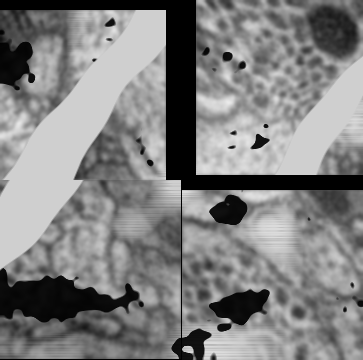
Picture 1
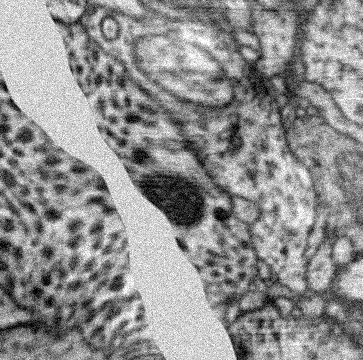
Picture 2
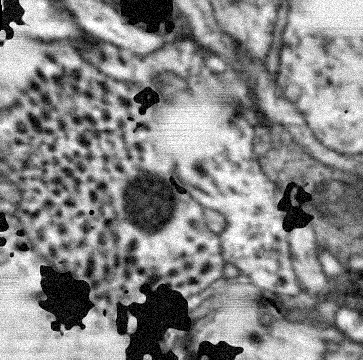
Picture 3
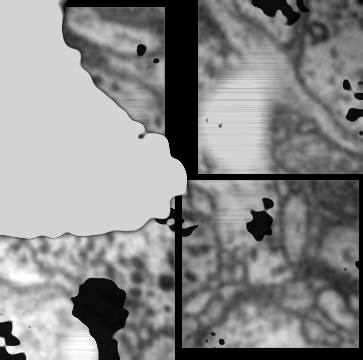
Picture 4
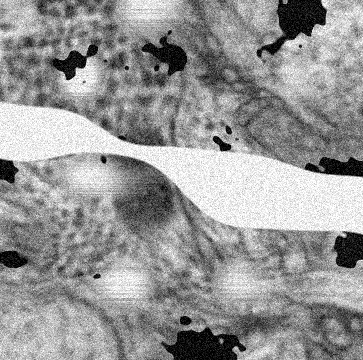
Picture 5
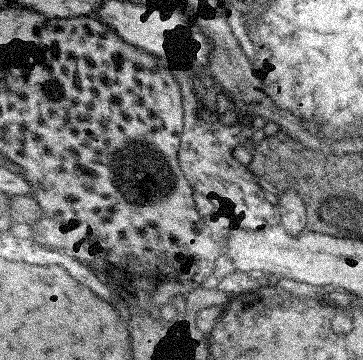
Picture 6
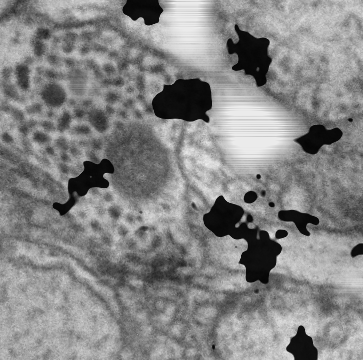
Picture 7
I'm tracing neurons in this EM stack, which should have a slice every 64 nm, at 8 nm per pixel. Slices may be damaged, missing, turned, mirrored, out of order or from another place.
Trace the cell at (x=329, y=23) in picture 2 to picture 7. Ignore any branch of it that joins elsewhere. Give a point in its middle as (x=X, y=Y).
(x=314, y=40)

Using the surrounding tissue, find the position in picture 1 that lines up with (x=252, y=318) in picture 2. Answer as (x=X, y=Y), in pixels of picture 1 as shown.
(x=48, y=347)

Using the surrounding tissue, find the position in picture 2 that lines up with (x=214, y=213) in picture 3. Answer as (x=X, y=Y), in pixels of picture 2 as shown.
(x=242, y=199)

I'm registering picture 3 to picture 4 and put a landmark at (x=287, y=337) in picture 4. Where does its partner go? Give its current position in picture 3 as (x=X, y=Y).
(x=300, y=343)

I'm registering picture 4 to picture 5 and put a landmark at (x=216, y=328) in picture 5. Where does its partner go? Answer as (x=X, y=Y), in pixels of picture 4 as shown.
(x=211, y=300)

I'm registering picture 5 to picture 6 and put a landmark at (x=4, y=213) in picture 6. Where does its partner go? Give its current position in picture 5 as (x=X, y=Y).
(x=21, y=243)

